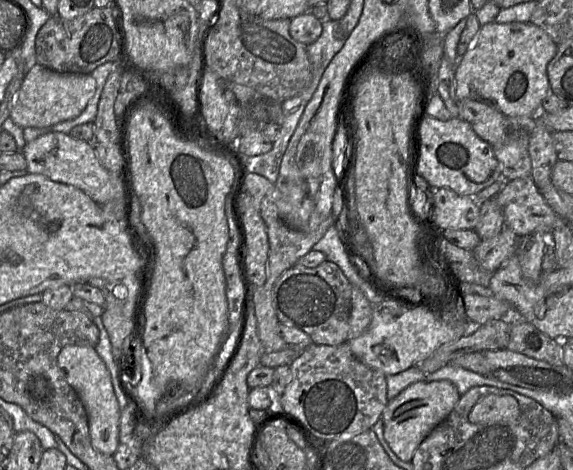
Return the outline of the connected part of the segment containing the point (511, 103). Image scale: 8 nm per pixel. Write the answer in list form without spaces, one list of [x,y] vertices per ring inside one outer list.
[[[490,22],[480,27],[478,42],[454,61],[456,96],[460,100],[475,100],[485,103],[506,117],[532,116],[550,91],[547,65],[557,52],[557,44],[540,27],[531,22]]]

